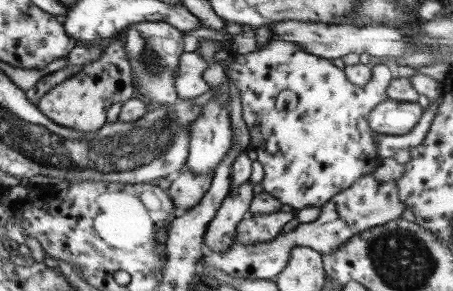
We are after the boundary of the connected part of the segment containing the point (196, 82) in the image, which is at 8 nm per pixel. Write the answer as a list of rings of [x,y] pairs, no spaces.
[[[184,52],[175,78],[178,99],[195,99],[210,90],[202,76],[209,66],[208,60],[197,52]]]

